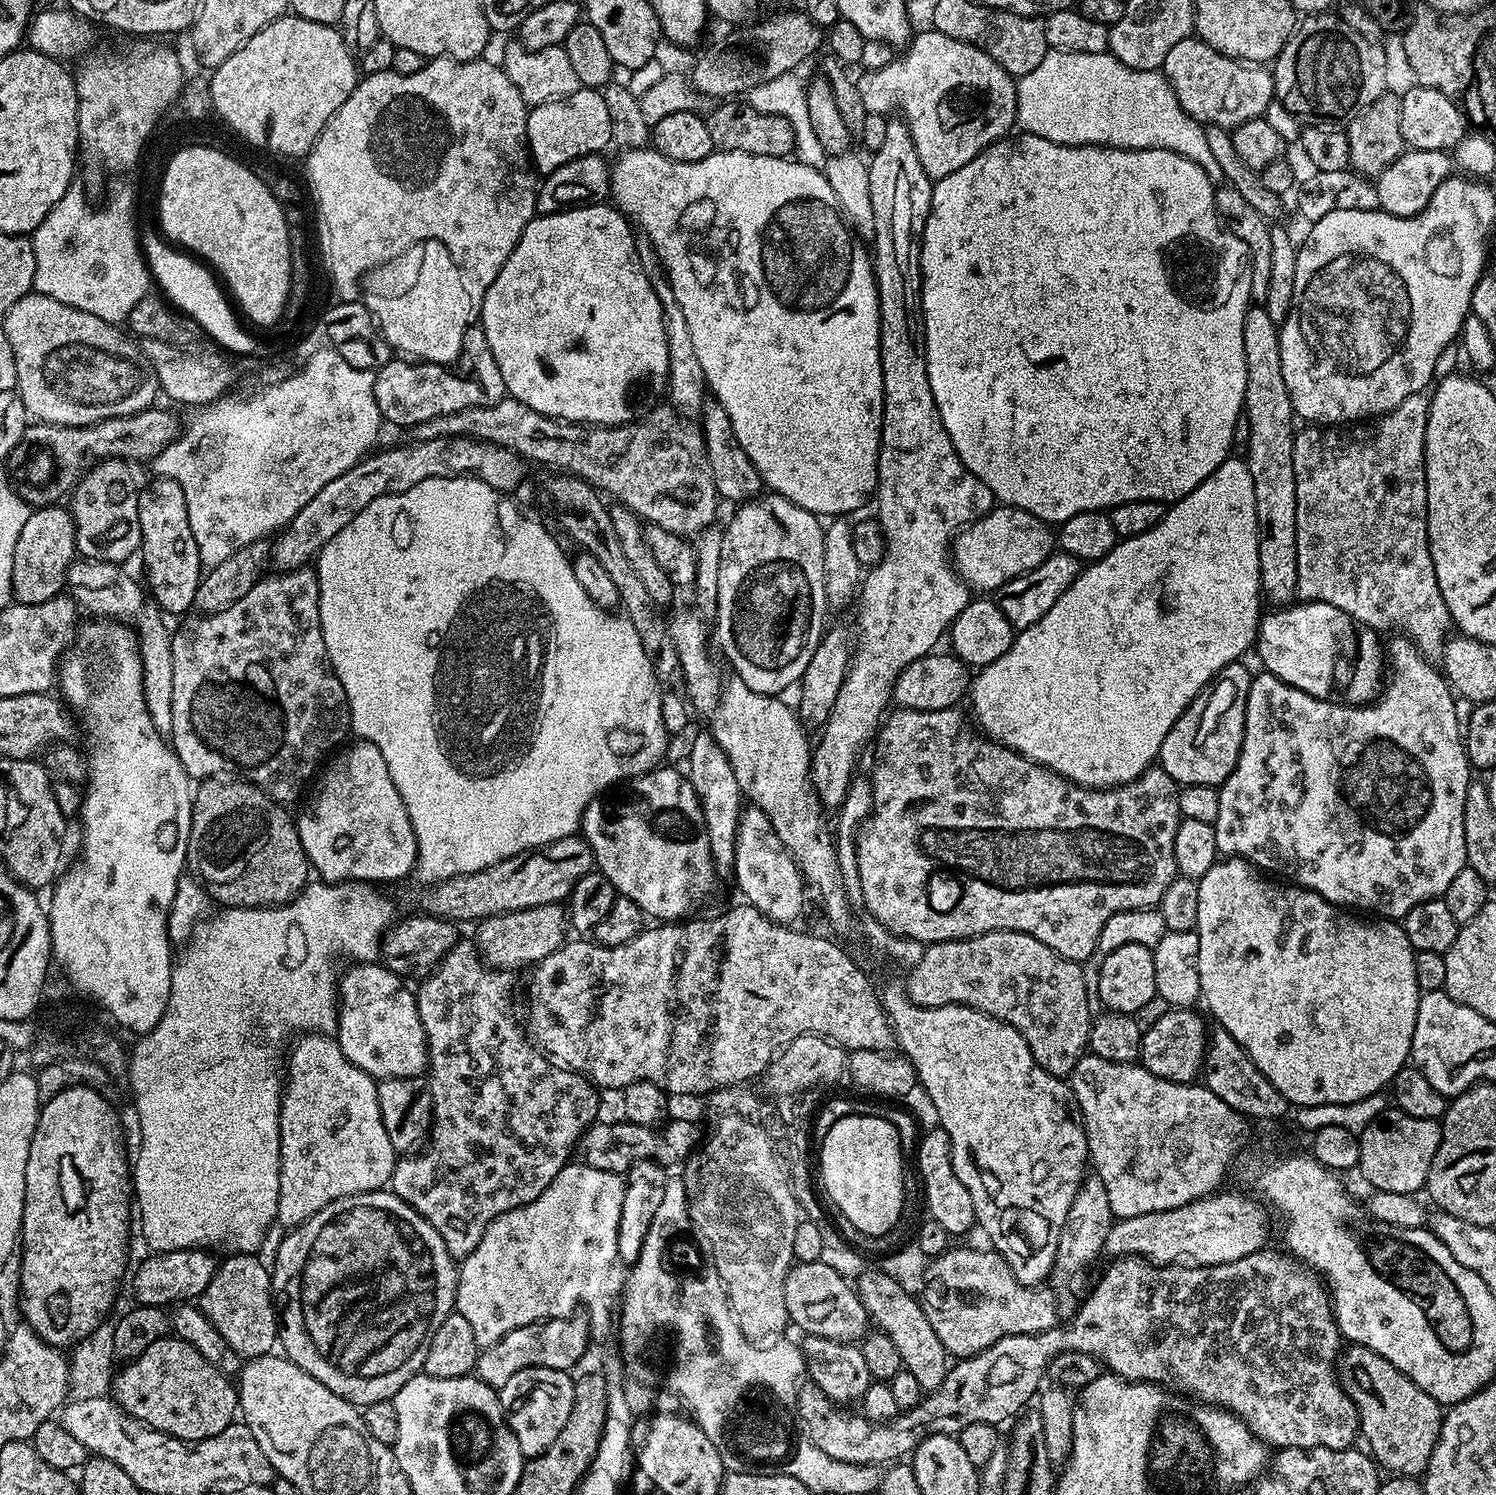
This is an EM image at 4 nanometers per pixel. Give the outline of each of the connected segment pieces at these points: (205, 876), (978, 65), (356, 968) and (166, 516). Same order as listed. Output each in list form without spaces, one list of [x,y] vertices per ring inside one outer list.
[[[213,778],[203,781],[195,789],[192,802],[187,871],[200,881],[209,897],[224,908],[267,908],[290,904],[309,883],[310,865],[296,833],[293,813],[288,812],[291,811],[285,805],[272,800],[262,789],[246,780]]]
[[[919,31],[913,37],[901,60],[900,57],[894,58],[890,66],[882,66],[882,70],[861,71],[856,85],[858,94],[862,94],[862,106],[866,106],[869,113],[892,114],[890,112],[900,107],[899,115],[910,130],[910,138],[914,138],[914,150],[918,150],[918,162],[922,162],[922,170],[926,170],[928,179],[935,182],[946,178],[946,174],[954,174],[954,170],[962,170],[962,166],[979,152],[1005,139],[1013,131],[1016,124],[1016,80],[1005,68],[998,66],[990,54],[966,42],[946,38],[946,34],[941,32],[927,31]]]
[[[356,962],[352,968],[343,969],[342,975],[338,980],[338,1043],[342,1054],[346,1054],[346,1058],[350,1058],[350,1062],[354,1062],[354,1066],[358,1066],[371,1076],[373,1080],[379,1082],[381,1080],[389,1080],[390,1078],[406,1078],[407,1076],[424,1076],[428,1067],[428,1043],[424,1037],[424,1023],[418,1014],[418,1006],[416,1005],[416,992],[408,989],[403,979],[396,976],[389,968],[384,967],[380,962]]]
[[[152,478],[148,485],[143,485],[138,498],[138,522],[142,526],[139,555],[144,556],[144,568],[148,571],[146,588],[151,599],[161,613],[169,617],[183,617],[191,613],[194,594],[198,594],[202,579],[202,565],[194,534],[190,530],[186,494],[182,494],[182,486],[163,478]]]

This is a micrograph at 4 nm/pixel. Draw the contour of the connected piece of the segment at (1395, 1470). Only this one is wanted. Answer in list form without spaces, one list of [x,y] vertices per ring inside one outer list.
[[[1361,1344],[1343,1349],[1338,1360],[1338,1379],[1358,1410],[1360,1436],[1368,1443],[1367,1451],[1377,1465],[1396,1478],[1416,1478],[1423,1474],[1440,1437],[1444,1421],[1441,1404],[1410,1382],[1402,1370],[1390,1366],[1382,1354],[1374,1354],[1374,1350]]]

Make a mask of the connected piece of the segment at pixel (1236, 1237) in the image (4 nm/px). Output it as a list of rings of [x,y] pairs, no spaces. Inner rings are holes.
[[[1224,1191],[1203,1196],[1174,1210],[1116,1220],[1110,1238],[1104,1243],[1104,1252],[1112,1258],[1143,1256],[1158,1265],[1210,1266],[1238,1262],[1238,1258],[1246,1258],[1246,1254],[1261,1251],[1268,1240],[1269,1209],[1259,1199],[1251,1200],[1240,1192]]]

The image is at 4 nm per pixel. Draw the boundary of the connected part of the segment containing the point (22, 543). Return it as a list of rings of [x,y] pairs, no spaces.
[[[64,506],[33,510],[30,518],[26,518],[26,526],[22,526],[22,534],[18,534],[18,546],[14,546],[13,597],[22,604],[37,604],[61,595],[68,582],[68,568],[77,556],[76,527],[71,511]]]

